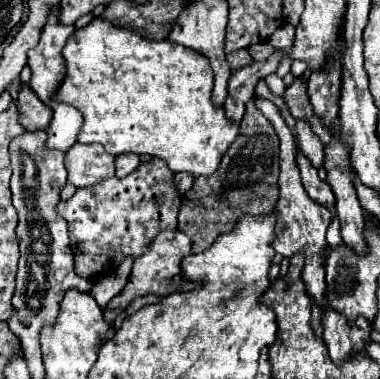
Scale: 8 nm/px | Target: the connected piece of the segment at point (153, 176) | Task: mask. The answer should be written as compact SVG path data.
M158 158L140 164L126 178L112 176L94 186L78 188L70 200L60 202L56 208L68 222L74 272L88 280L112 274L126 256L138 258L158 232L178 226L178 210L180 192L174 184L174 172Z

